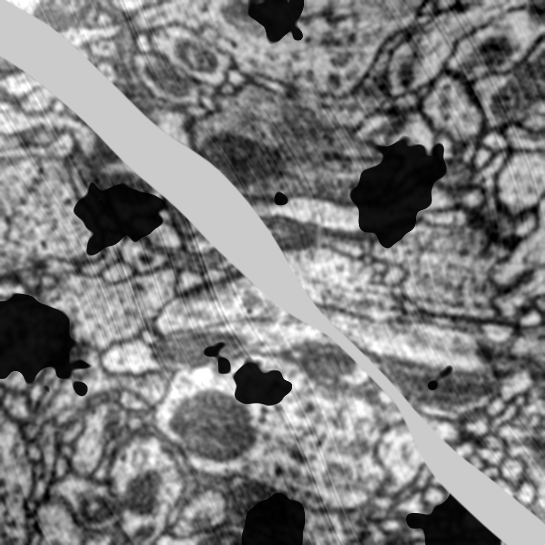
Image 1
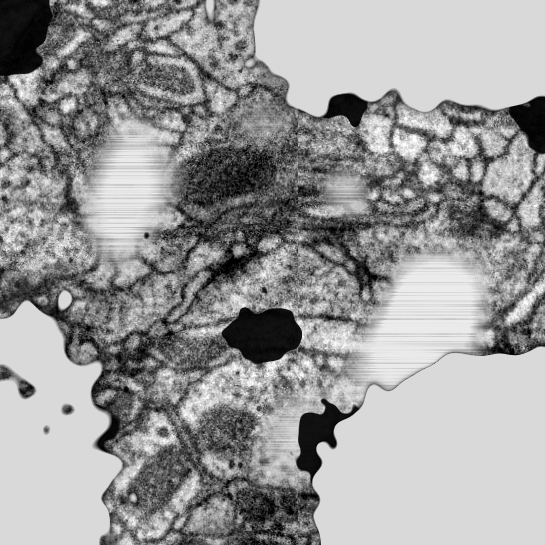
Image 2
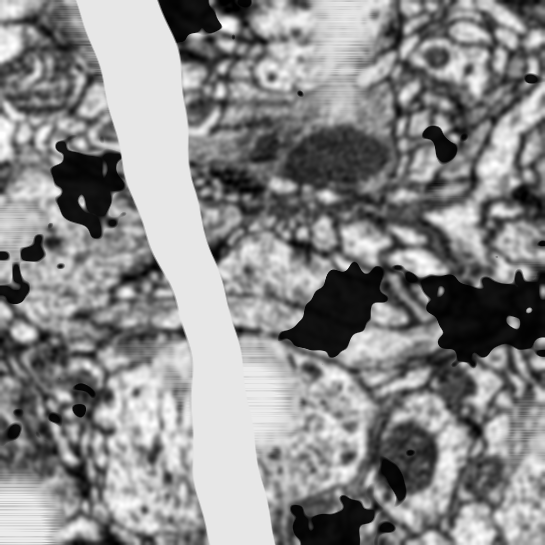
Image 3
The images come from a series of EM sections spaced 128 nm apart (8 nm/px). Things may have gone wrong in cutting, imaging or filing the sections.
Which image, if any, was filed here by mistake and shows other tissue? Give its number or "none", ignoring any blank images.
none

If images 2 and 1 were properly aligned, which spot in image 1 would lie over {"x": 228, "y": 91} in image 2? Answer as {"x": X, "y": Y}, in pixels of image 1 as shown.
{"x": 234, "y": 67}

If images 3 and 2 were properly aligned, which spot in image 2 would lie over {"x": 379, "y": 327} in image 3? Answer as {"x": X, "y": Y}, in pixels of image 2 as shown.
{"x": 193, "y": 323}

